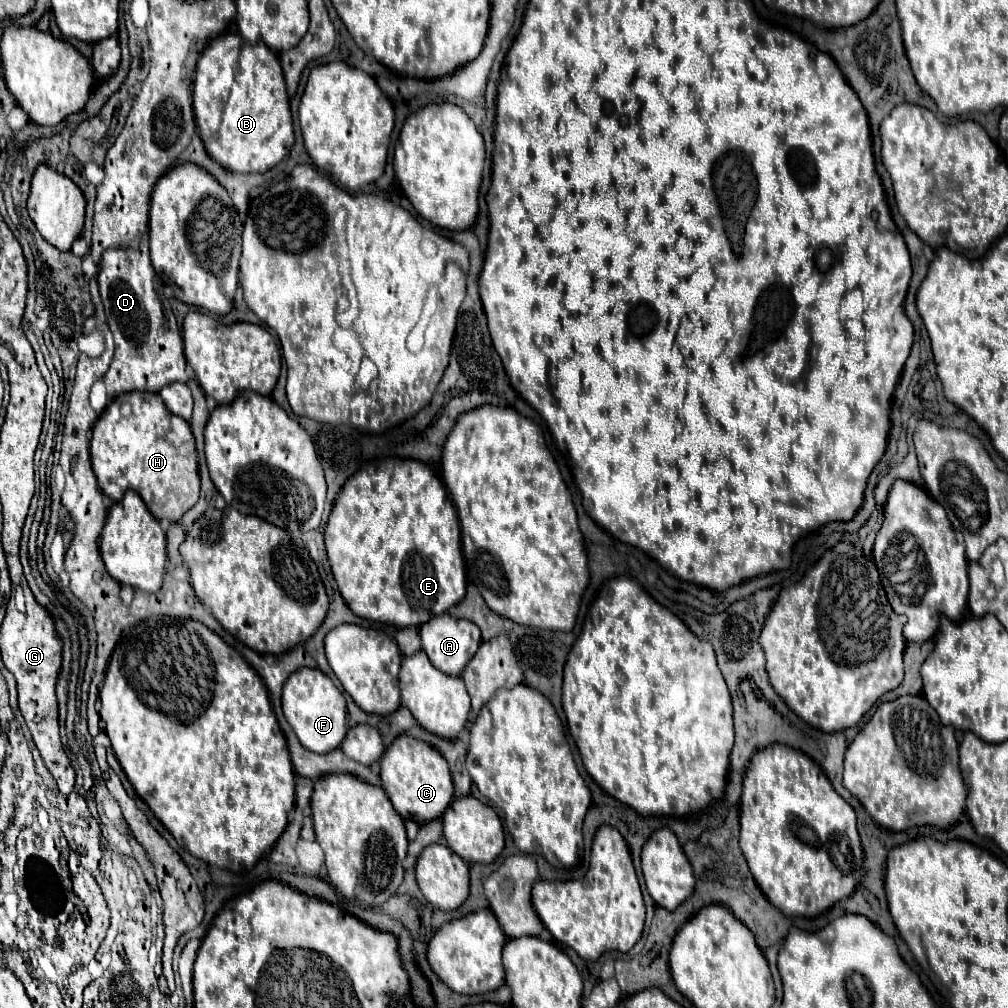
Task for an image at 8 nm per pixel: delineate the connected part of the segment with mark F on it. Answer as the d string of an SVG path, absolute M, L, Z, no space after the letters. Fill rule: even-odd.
M301 668L293 672L283 684L283 714L297 734L299 742L315 752L327 754L335 750L347 734L347 704L339 688L319 670L319 668Z

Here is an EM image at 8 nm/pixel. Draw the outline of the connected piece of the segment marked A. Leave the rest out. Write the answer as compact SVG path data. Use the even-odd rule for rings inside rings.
M449 614L433 616L427 624L421 624L419 634L421 634L423 650L429 656L431 664L449 676L459 676L465 664L471 660L471 656L477 652L481 644L481 632L477 624L473 624L471 620L457 620Z

